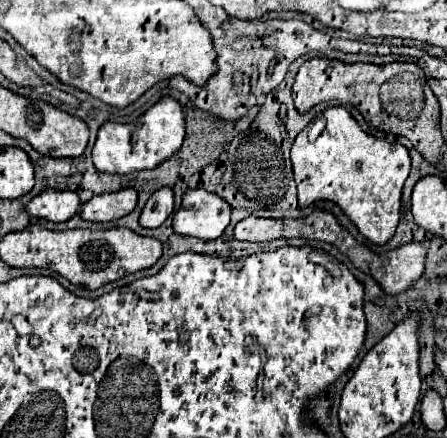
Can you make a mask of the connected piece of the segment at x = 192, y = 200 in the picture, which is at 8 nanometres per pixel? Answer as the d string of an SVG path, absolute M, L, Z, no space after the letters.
M203 188L187 190L183 204L173 218L173 230L201 240L215 240L227 228L229 218L231 206L223 198Z

